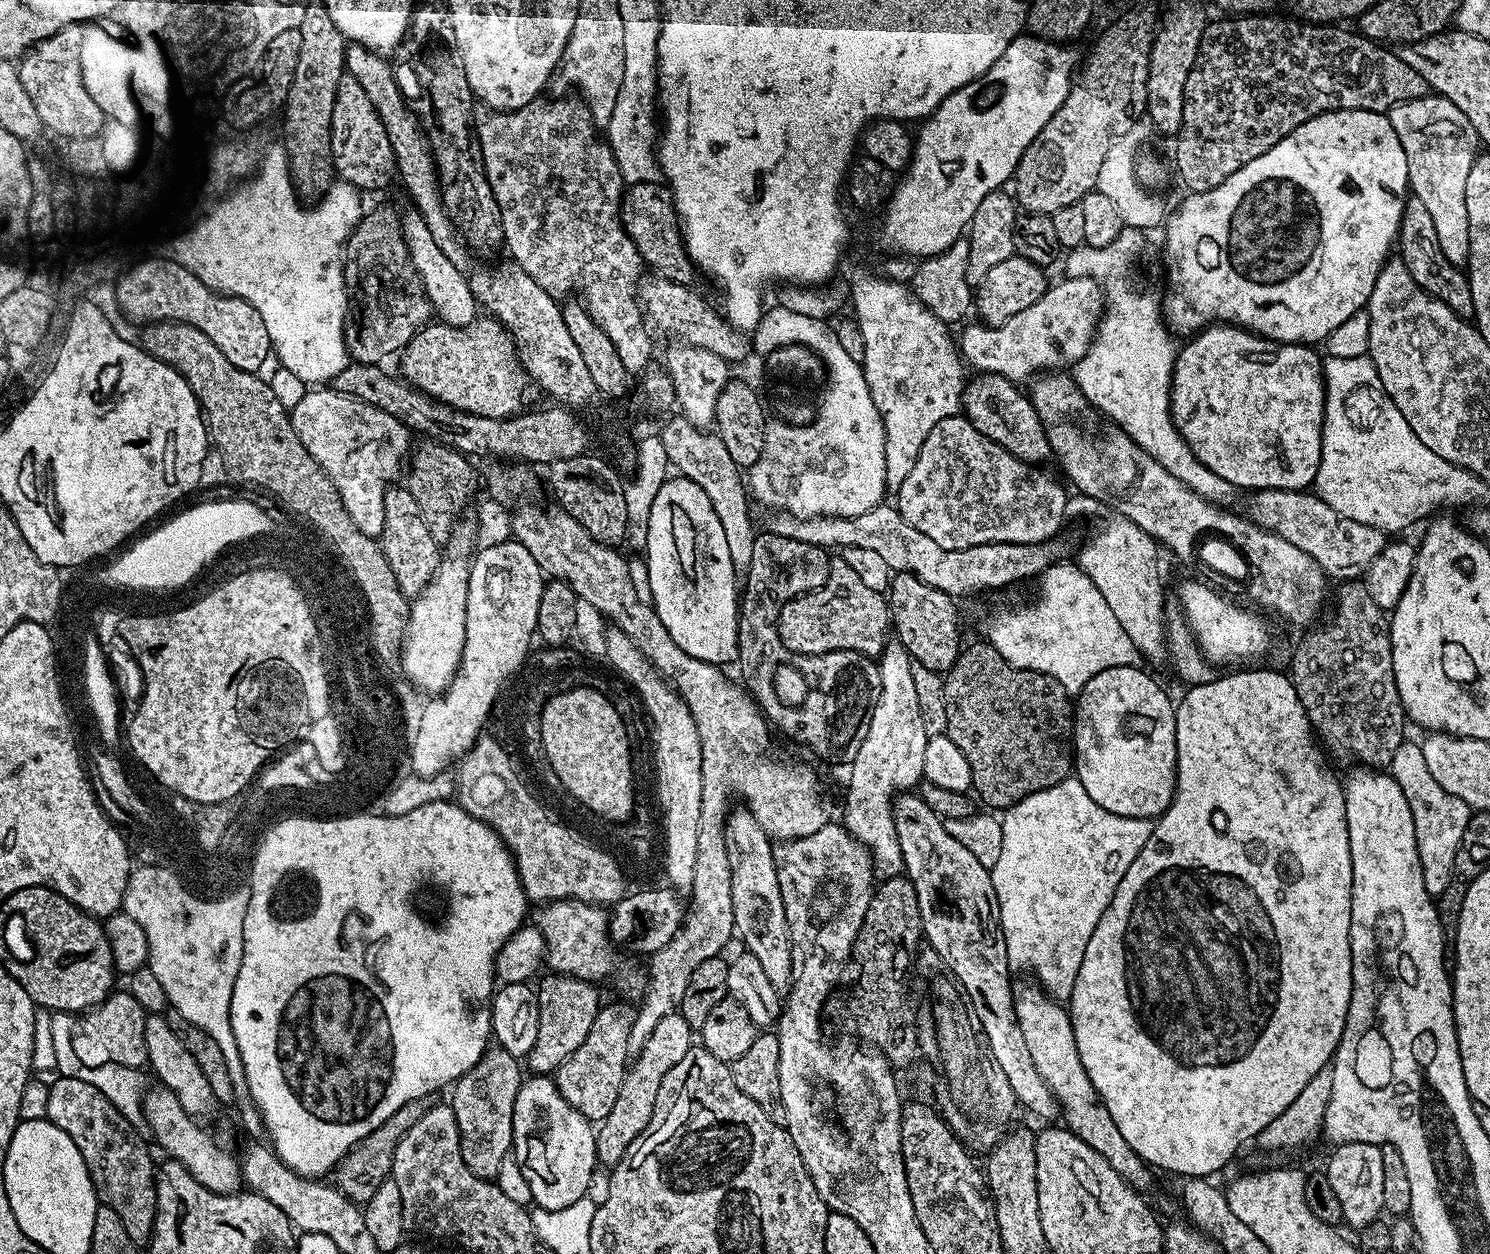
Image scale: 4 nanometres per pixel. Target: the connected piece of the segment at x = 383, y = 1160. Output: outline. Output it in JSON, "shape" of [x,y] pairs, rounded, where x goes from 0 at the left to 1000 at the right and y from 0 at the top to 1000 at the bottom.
{"shape":[[[287,876],[279,877],[264,885],[264,888],[262,888],[262,892],[259,892],[259,895],[254,898],[254,901],[248,901],[248,904],[246,904],[246,907],[241,909],[226,929],[224,932],[225,947],[240,961],[246,960],[248,955],[251,955],[251,949],[254,949],[254,946],[256,946],[256,943],[262,939],[264,917],[267,917],[267,911],[270,911],[272,901],[275,901],[275,898],[278,898],[278,895],[281,895],[281,892],[283,892],[283,888],[286,888],[288,883]]]}

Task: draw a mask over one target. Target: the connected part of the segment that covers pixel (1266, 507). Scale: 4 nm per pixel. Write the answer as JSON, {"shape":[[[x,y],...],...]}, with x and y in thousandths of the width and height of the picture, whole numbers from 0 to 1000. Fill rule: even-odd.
{"shape":[[[846,389],[838,396],[840,396],[838,399],[837,413],[846,421],[858,426],[858,429],[863,429],[863,432],[871,435],[871,439],[877,439],[877,442],[879,442],[879,445],[887,451],[889,459],[895,463],[909,463],[918,455],[919,448],[928,442],[930,425],[922,419],[917,419],[917,416],[909,416],[909,413],[903,413],[880,392]]]}

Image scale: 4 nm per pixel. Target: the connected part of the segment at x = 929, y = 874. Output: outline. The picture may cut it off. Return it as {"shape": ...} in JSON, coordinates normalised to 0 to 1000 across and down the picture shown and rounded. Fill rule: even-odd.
{"shape":[[[617,633],[602,634],[599,639],[599,648],[601,653],[603,673],[605,675],[607,695],[609,703],[615,707],[616,726],[620,736],[619,746],[622,755],[631,762],[637,775],[641,778],[642,785],[647,789],[654,809],[656,809],[656,815],[659,815],[664,841],[667,841],[667,847],[670,847],[672,856],[675,856],[675,863],[678,863],[678,869],[681,869],[683,881],[687,886],[688,884],[691,889],[701,893],[698,895],[708,894],[706,892],[712,889],[711,880],[707,876],[705,866],[702,866],[699,856],[697,856],[687,828],[686,818],[683,818],[683,812],[681,809],[681,781],[677,779],[677,755],[674,750],[674,743],[671,741],[671,723],[667,713],[664,693],[659,691],[659,687],[656,687],[656,684],[654,684],[654,681],[651,681],[646,671],[639,667],[638,662],[635,662],[634,654],[624,646]]]}

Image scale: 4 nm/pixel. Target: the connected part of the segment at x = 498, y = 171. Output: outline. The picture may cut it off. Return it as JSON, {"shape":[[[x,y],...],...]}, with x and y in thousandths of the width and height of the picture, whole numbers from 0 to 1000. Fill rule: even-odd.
{"shape":[[[389,79],[387,80],[373,80],[371,83],[358,81],[352,86],[346,87],[345,89],[326,89],[326,93],[324,90],[321,93],[319,109],[322,111],[323,116],[326,142],[332,152],[332,158],[334,161],[337,171],[338,195],[340,199],[341,198],[342,203],[344,203],[342,205],[346,211],[350,212],[350,215],[353,215],[353,219],[356,219],[356,222],[358,222],[358,225],[361,225],[361,228],[364,228],[364,231],[366,231],[366,234],[374,238],[381,238],[385,234],[390,233],[390,234],[387,234],[391,237],[391,241],[395,245],[395,250],[403,258],[404,263],[407,263],[407,266],[409,266],[409,273],[412,273],[412,276],[415,279],[415,285],[417,285],[417,289],[421,293],[422,297],[427,298],[434,293],[436,288],[439,284],[438,282],[438,268],[435,266],[436,259],[434,258],[434,252],[428,238],[428,230],[431,226],[431,221],[433,219],[432,217],[434,217],[434,211],[432,205],[430,204],[430,201],[427,199],[427,194],[421,189],[421,185],[419,182],[419,176],[416,175],[416,163],[419,158],[420,148],[419,140],[416,138],[415,129],[411,122],[411,116],[405,111],[403,112],[400,109],[401,102],[398,96],[397,88],[395,87],[394,82],[390,81]]]}

